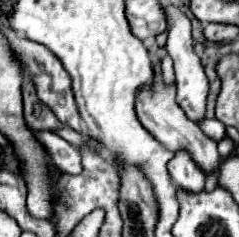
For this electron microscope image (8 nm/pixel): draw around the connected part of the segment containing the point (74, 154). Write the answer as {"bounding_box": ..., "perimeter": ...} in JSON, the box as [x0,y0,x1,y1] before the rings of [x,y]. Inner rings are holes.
{"bounding_box":[34,131,82,175],"perimeter":[[[34,131],[38,135],[38,141],[46,147],[48,155],[54,157],[54,165],[70,175],[80,175],[82,173],[82,153],[78,147],[70,145],[66,139],[62,139],[56,133],[42,135],[40,131]]]}

